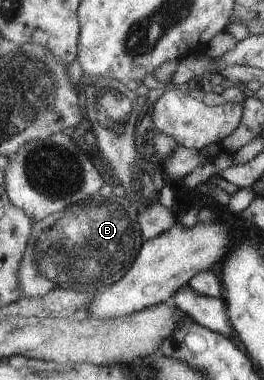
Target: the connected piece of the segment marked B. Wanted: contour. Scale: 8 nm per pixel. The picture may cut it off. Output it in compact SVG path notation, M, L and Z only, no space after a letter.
M121 185L112 188L111 194L120 198L104 198L94 193L89 199L79 200L60 212L45 216L33 222L29 240L25 244L24 258L20 264L19 284L22 296L41 297L55 288L75 288L83 290L103 290L116 284L133 266L146 237L142 234L137 221L137 206L124 198L125 190Z

